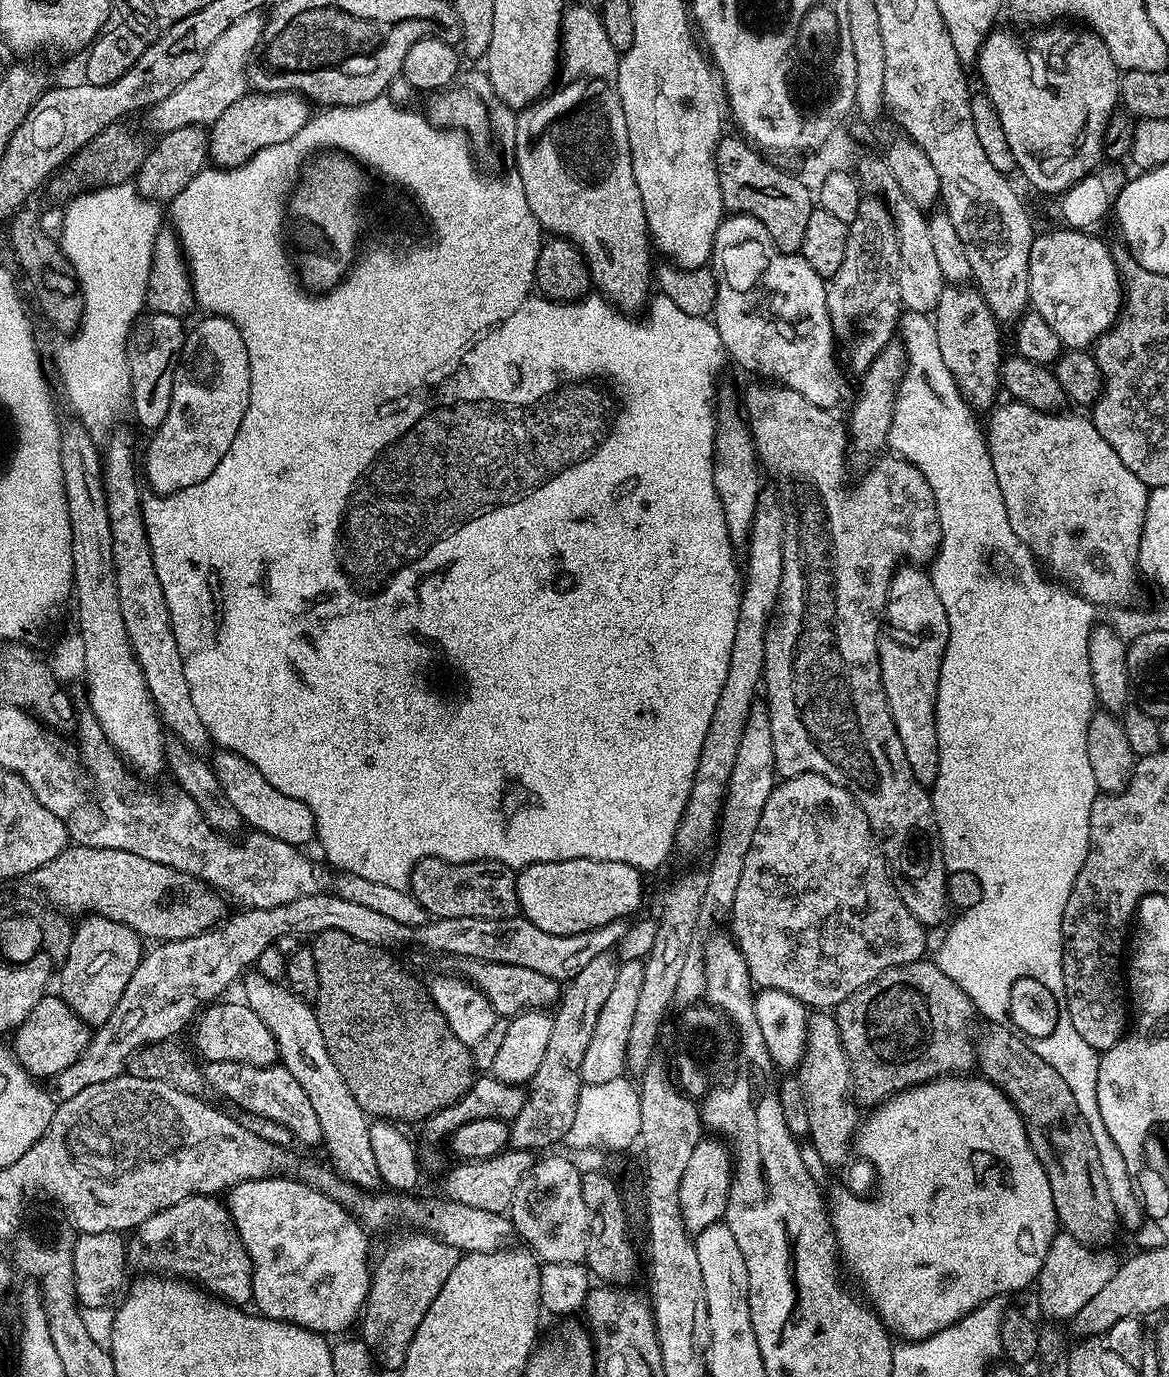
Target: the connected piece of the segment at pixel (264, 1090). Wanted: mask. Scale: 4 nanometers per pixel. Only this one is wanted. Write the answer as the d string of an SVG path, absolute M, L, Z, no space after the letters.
M208 1062L203 1065L203 1074L211 1091L225 1096L232 1104L241 1108L241 1113L260 1115L262 1118L281 1123L286 1130L292 1132L297 1141L304 1144L319 1145L324 1139L322 1126L318 1124L318 1114L314 1112L314 1106L310 1106L310 1098L306 1098L306 1090L294 1082L294 1074L286 1070L279 1063L268 1065L267 1068L259 1068L253 1064L242 1062Z

